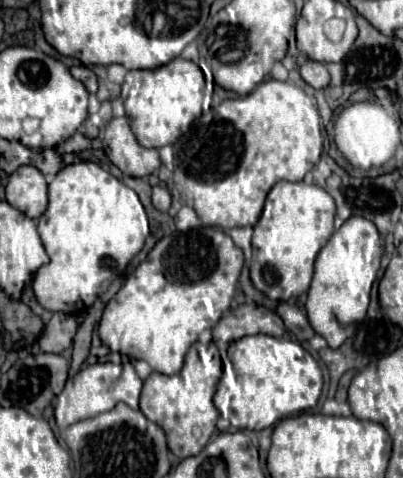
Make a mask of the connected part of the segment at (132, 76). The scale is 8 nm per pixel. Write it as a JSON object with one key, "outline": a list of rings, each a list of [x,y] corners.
{"outline":[[[178,56],[157,69],[129,71],[125,83],[125,87],[129,87],[125,113],[137,141],[143,147],[163,147],[175,143],[189,129],[194,130],[213,121],[211,103],[215,82],[209,67],[199,67],[193,61]]]}

